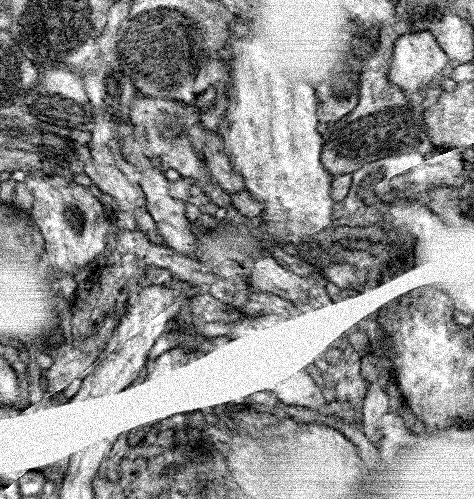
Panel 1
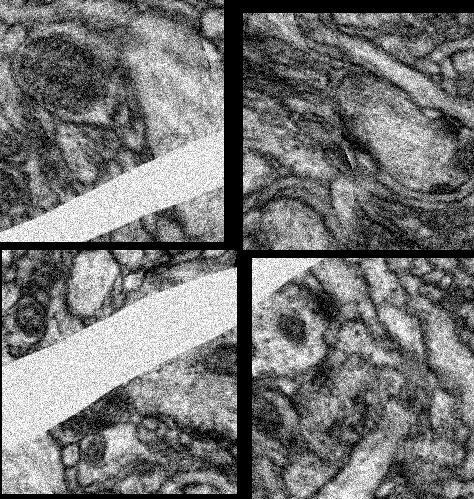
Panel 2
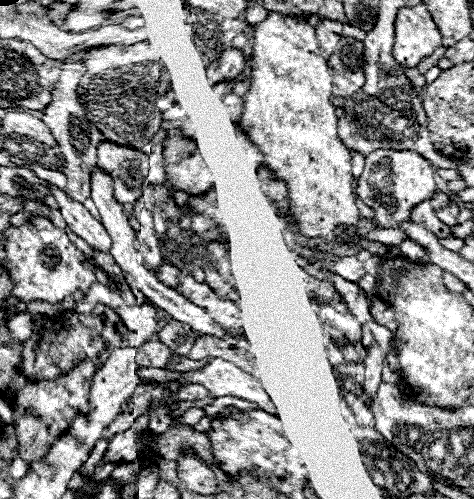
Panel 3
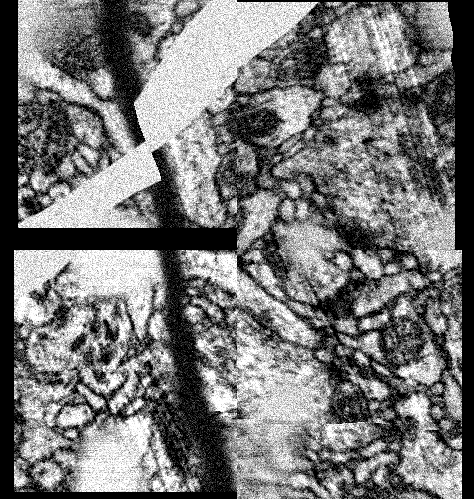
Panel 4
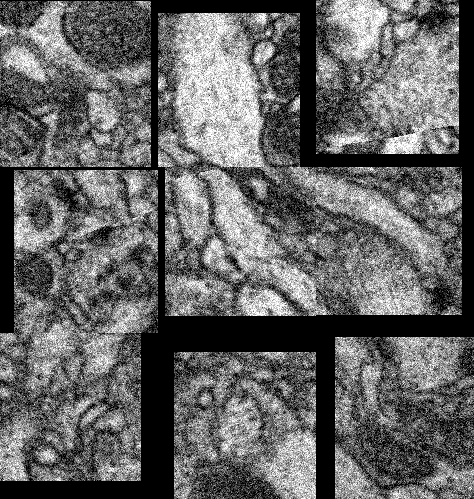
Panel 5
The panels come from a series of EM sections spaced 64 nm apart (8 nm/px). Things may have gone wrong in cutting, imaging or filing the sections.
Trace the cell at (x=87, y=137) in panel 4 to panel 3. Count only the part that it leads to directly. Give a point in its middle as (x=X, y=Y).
(x=127, y=169)

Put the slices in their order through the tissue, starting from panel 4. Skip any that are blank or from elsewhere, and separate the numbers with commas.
4, 5, 2, 1, 3

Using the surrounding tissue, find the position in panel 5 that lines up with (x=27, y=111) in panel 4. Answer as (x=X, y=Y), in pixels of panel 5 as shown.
(x=44, y=94)

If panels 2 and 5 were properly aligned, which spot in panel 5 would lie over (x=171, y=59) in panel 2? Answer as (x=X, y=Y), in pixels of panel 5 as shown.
(x=221, y=52)

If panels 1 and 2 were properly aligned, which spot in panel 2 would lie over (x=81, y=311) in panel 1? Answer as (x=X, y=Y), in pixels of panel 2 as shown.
(x=309, y=412)

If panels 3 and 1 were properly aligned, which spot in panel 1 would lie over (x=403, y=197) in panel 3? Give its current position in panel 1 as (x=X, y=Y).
(x=425, y=181)

